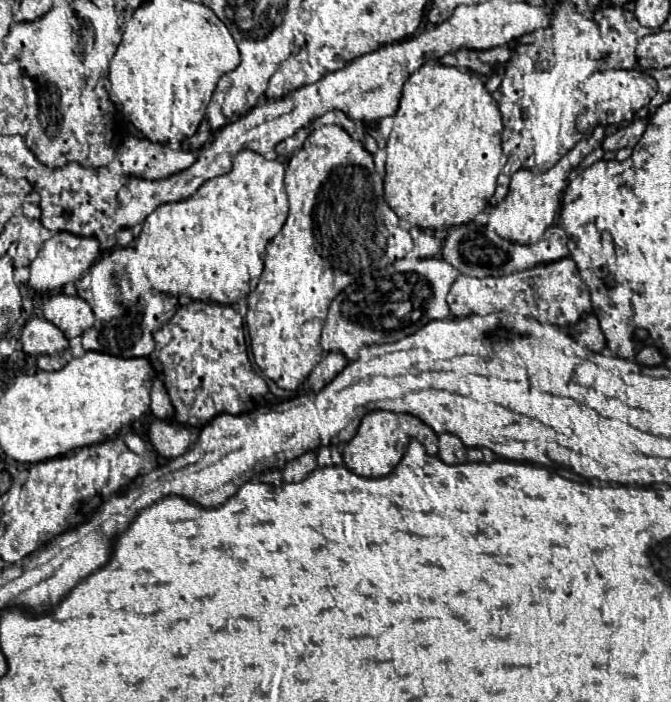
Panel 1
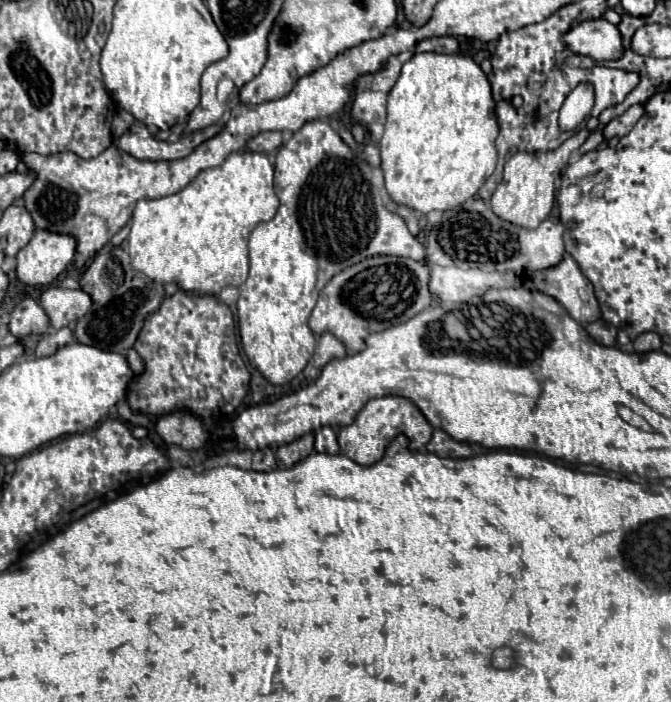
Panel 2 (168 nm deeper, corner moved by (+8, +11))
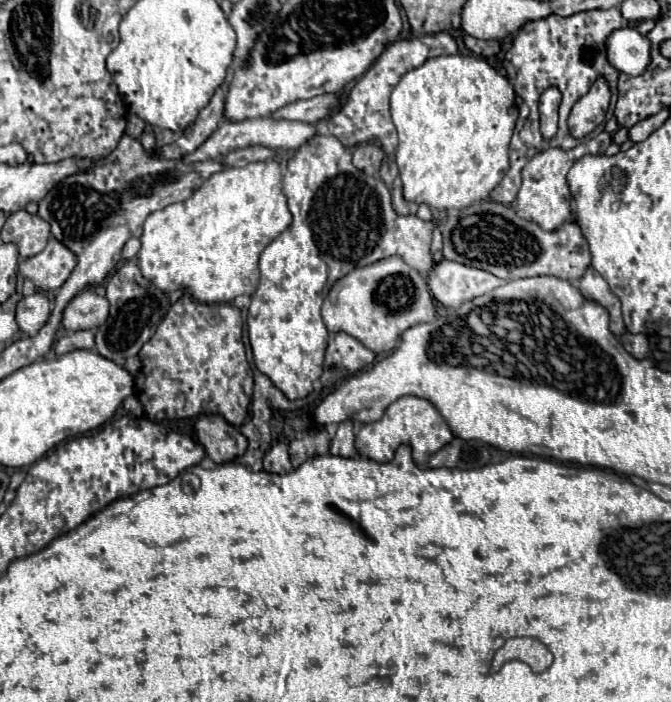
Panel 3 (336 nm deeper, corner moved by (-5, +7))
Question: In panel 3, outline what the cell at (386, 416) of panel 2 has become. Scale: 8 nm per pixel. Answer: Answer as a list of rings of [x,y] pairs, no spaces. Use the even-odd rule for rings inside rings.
[[[407,395],[407,397],[401,397],[399,401],[395,401],[393,405],[389,405],[385,415],[379,421],[363,425],[357,433],[355,447],[361,457],[373,459],[377,463],[385,463],[385,461],[393,459],[393,453],[401,443],[407,443],[413,449],[413,461],[419,467],[425,467],[429,457],[435,451],[439,451],[443,445],[447,445],[451,439],[453,439],[453,433],[451,433],[449,425],[443,421],[441,413],[429,401]]]

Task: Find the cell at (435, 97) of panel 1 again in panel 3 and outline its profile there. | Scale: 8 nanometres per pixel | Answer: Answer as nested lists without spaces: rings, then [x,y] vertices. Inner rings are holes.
[[[433,57],[403,75],[391,93],[391,119],[399,135],[395,161],[403,179],[405,199],[413,203],[427,203],[437,211],[447,211],[453,207],[463,209],[473,201],[487,199],[509,169],[507,149],[517,117],[519,111],[515,105],[513,85],[479,57]]]

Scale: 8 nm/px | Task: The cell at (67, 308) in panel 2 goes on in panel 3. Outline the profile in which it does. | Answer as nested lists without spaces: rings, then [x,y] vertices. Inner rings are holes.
[[[81,291],[75,295],[63,311],[63,327],[67,331],[97,329],[109,317],[109,301],[93,291]]]

